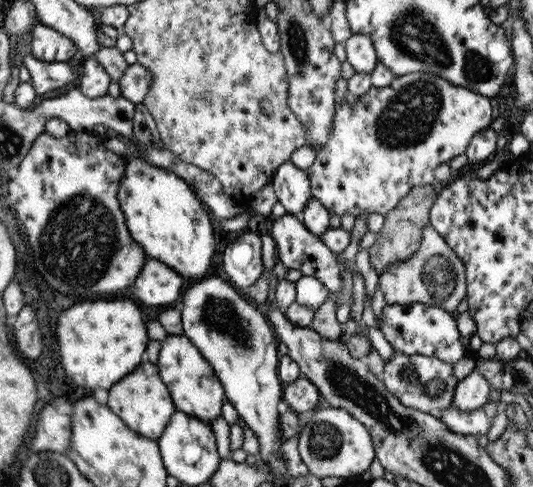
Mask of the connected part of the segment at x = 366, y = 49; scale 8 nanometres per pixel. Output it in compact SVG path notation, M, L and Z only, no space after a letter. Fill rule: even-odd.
M351 34L344 41L345 62L355 73L370 74L377 64L372 41L368 36Z

